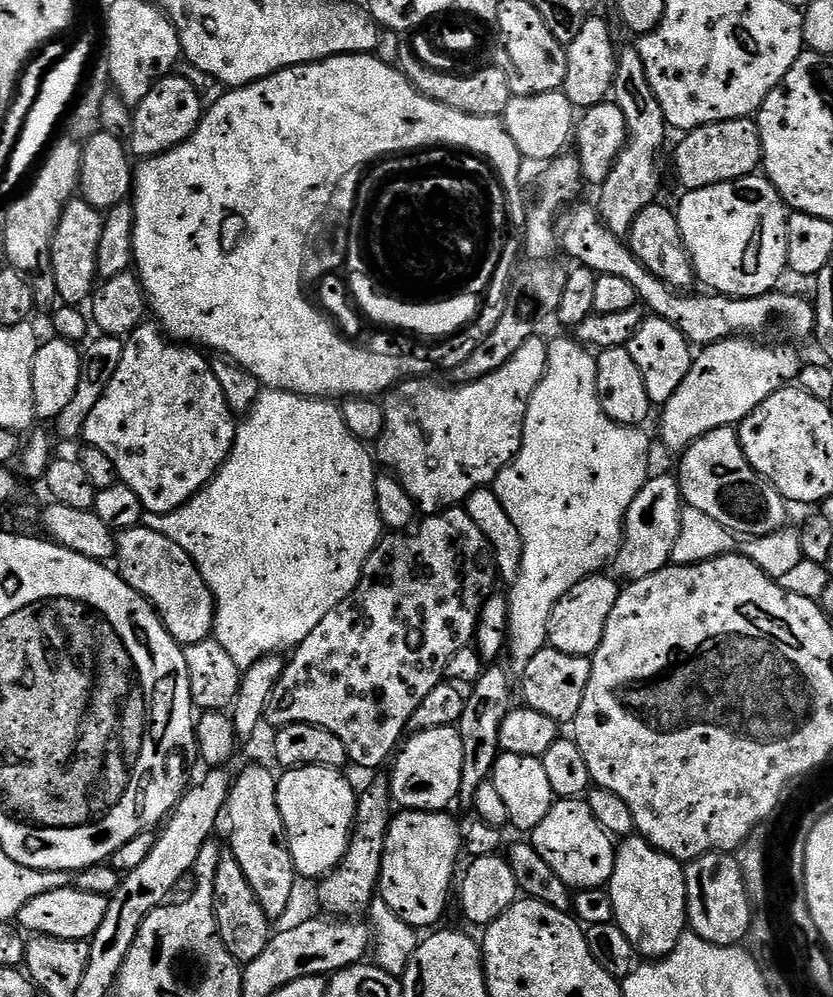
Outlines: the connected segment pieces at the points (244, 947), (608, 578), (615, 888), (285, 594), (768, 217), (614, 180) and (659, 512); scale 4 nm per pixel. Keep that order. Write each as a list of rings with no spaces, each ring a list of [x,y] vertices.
[[[230,854],[218,862],[215,871],[213,912],[216,915],[216,929],[222,938],[222,946],[230,950],[230,954],[242,966],[254,962],[262,950],[266,950],[274,928],[267,914],[262,910],[250,882],[246,882],[246,874],[242,874],[242,866]]]
[[[597,574],[588,576],[574,590],[566,590],[554,606],[548,623],[548,644],[562,650],[562,654],[591,657],[606,634],[606,622],[610,622],[610,610],[618,602],[621,585],[611,575]]]
[[[639,834],[619,841],[616,865],[606,887],[614,902],[614,922],[622,934],[630,938],[641,957],[668,956],[686,931],[688,895],[684,870],[685,865],[681,861],[660,852]]]
[[[264,390],[254,402],[252,409],[239,421],[236,441],[232,443],[232,453],[217,470],[212,481],[178,510],[161,516],[149,512],[143,517],[143,527],[158,534],[166,534],[166,538],[178,542],[178,546],[182,546],[182,550],[186,550],[186,554],[190,554],[190,558],[198,566],[206,586],[212,592],[213,600],[216,601],[214,639],[227,654],[230,654],[231,661],[236,662],[241,670],[254,666],[267,656],[284,654],[299,648],[301,642],[312,633],[314,626],[318,626],[318,622],[322,622],[322,618],[326,618],[326,614],[330,614],[330,610],[334,610],[334,606],[341,604],[358,586],[370,554],[380,545],[386,532],[374,498],[374,482],[378,468],[374,463],[373,453],[369,449],[367,452],[364,448],[367,448],[365,441],[350,434],[339,407],[331,399],[299,396],[296,392]]]
[[[753,174],[751,176],[743,176],[737,180],[730,182],[722,182],[714,186],[706,186],[699,188],[693,192],[685,191],[684,197],[680,200],[680,208],[675,209],[676,221],[680,224],[680,233],[684,239],[684,247],[688,250],[688,257],[692,260],[694,276],[697,281],[700,280],[705,284],[705,289],[711,290],[713,293],[727,296],[729,298],[743,298],[746,296],[761,296],[767,292],[773,291],[777,287],[776,284],[780,280],[780,275],[785,275],[788,267],[788,259],[786,258],[786,226],[788,225],[789,209],[786,207],[784,199],[778,194],[778,190],[768,181],[767,176],[763,174]]]
[[[635,47],[619,49],[610,96],[618,110],[622,110],[626,135],[624,148],[610,174],[598,185],[600,201],[595,201],[594,207],[600,213],[602,223],[615,236],[624,238],[632,231],[634,218],[646,210],[646,206],[657,203],[660,174],[656,170],[656,151],[663,146],[666,133],[662,106],[658,106],[658,98],[654,98],[654,90],[650,90],[642,58]]]
[[[653,475],[642,490],[630,502],[630,510],[624,515],[624,534],[610,564],[610,572],[617,581],[641,580],[658,570],[669,567],[674,542],[678,542],[682,497],[680,481],[675,475]]]

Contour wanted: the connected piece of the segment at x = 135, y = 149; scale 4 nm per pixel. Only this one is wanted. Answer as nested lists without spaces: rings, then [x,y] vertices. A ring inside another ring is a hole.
[[[177,74],[163,76],[142,98],[142,102],[135,105],[130,127],[132,127],[132,144],[130,140],[130,152],[136,158],[151,158],[153,156],[164,156],[171,153],[179,144],[185,144],[194,134],[194,130],[200,125],[202,107],[200,108],[201,93],[196,90],[195,86],[189,83],[186,78]]]

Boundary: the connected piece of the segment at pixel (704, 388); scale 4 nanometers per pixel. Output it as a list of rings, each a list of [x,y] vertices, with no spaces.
[[[739,334],[701,347],[686,378],[682,378],[682,386],[674,390],[674,398],[662,405],[661,442],[680,454],[710,430],[739,426],[770,394],[791,385],[799,377],[802,359],[792,348],[795,347],[784,342],[771,344]]]

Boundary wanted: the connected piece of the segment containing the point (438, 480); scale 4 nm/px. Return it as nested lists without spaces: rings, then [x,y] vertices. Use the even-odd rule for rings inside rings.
[[[542,336],[526,338],[506,366],[494,370],[494,374],[486,374],[481,380],[449,386],[447,383],[435,384],[432,378],[404,378],[383,397],[386,426],[375,441],[374,456],[398,478],[398,482],[402,482],[402,486],[406,486],[406,494],[414,498],[421,513],[444,512],[463,505],[471,492],[491,485],[497,474],[518,454],[528,403],[548,365],[548,345]]]

